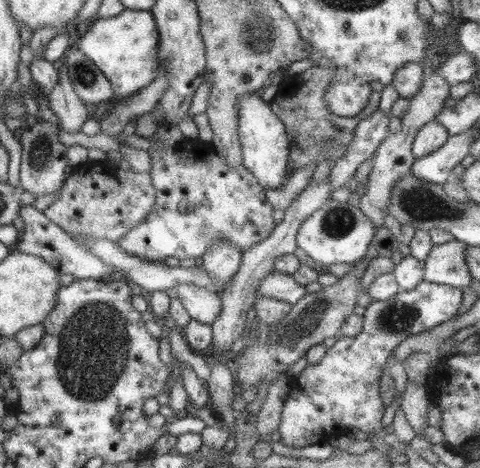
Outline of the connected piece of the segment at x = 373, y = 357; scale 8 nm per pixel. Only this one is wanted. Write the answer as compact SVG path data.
M421 280L411 291L398 291L393 297L385 301L371 300L362 315L362 331L354 336L342 336L331 347L327 347L324 356L315 364L306 363L304 369L297 376L289 375L289 391L280 413L277 426L279 440L289 447L305 447L313 445L315 441L323 439L325 435L344 436L350 429L359 429L369 436L375 430L383 428L381 417L385 410L385 403L379 393L379 375L386 365L386 359L392 349L405 338L419 334L445 321L451 320L457 314L462 302L462 288L431 283Z

